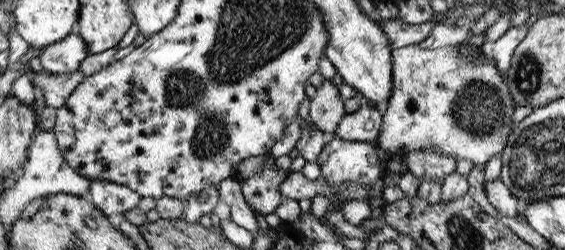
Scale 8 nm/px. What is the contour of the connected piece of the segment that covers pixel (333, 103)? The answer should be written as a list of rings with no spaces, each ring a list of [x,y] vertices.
[[[324,79],[309,105],[309,117],[316,128],[322,130],[327,136],[336,132],[342,118],[347,114],[344,111],[344,102],[340,96],[339,87],[334,85],[330,79]]]

